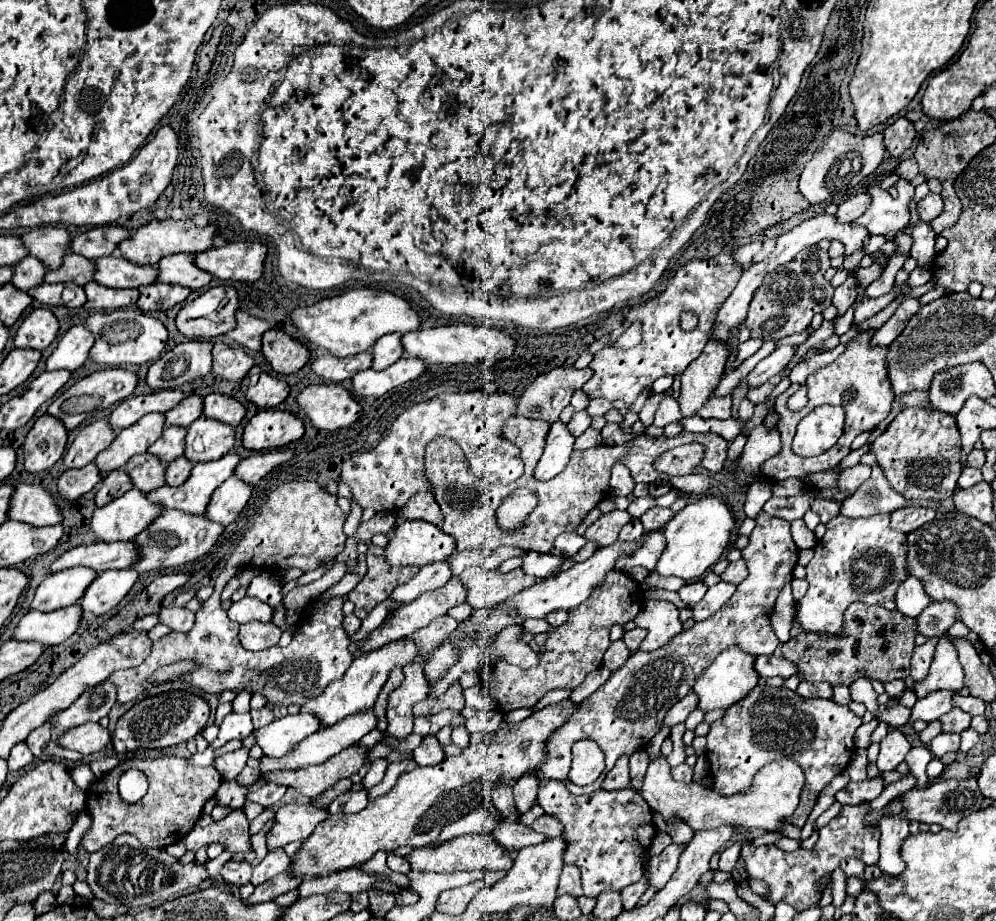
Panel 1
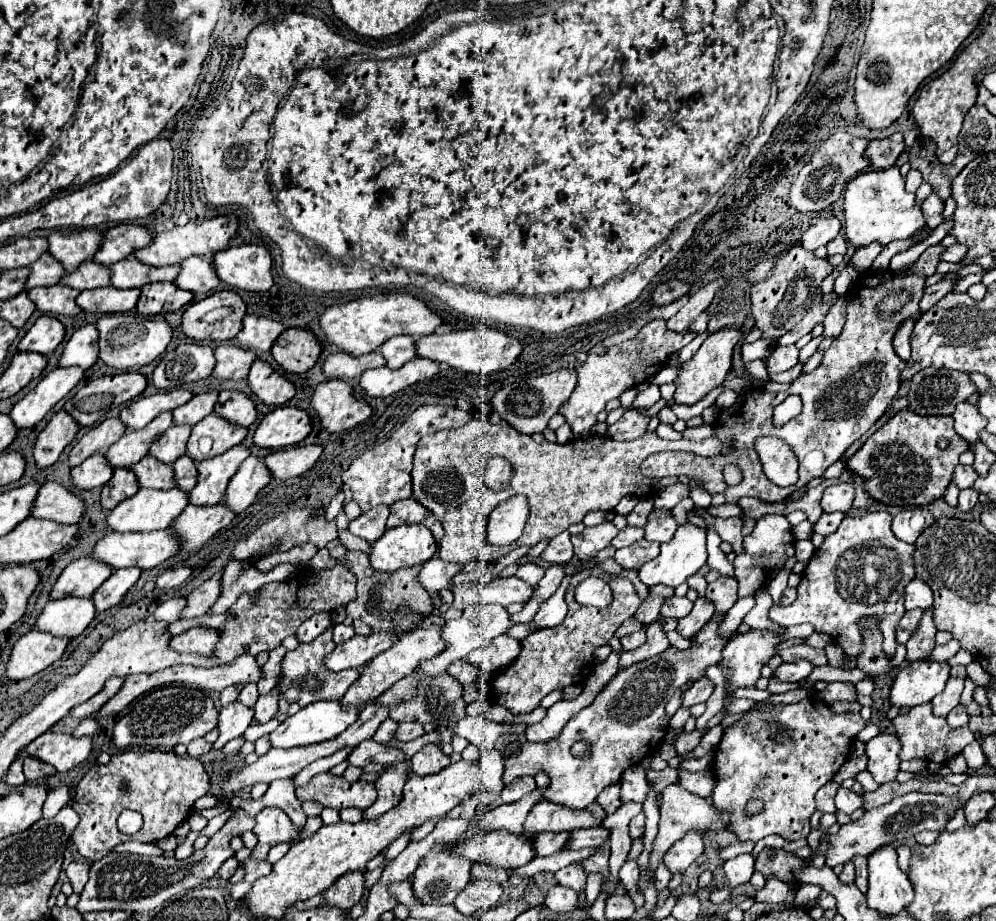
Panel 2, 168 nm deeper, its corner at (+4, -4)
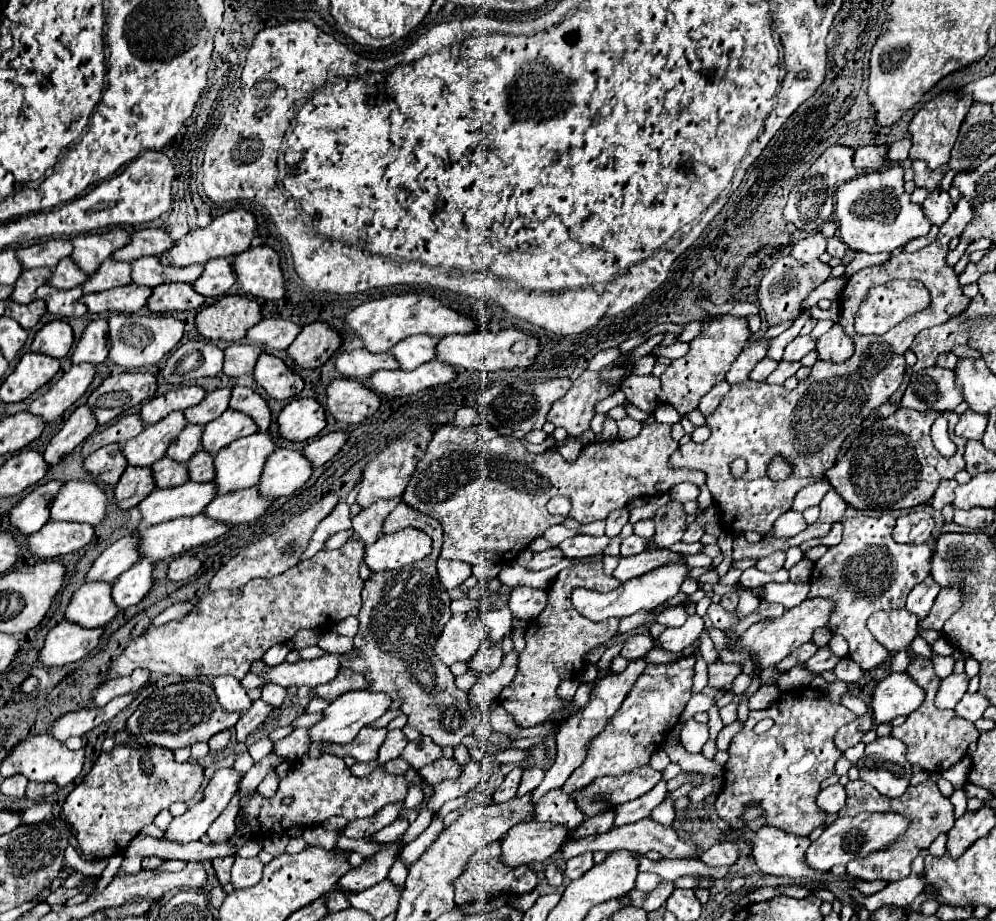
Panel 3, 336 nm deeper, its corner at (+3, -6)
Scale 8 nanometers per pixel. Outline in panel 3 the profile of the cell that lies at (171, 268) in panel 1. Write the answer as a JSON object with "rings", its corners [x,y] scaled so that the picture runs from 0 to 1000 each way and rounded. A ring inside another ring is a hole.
{"rings":[[[216,280],[206,287],[206,295],[198,302],[194,313],[208,321],[208,324],[218,324],[226,321],[226,317],[236,308],[238,300],[234,298],[234,289],[230,280]]]}

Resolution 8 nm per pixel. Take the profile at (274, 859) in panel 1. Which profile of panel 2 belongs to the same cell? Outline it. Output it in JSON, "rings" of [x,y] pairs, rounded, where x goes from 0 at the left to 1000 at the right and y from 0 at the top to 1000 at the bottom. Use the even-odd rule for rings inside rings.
{"rings":[[[245,934],[245,940],[247,940],[247,953],[245,955],[251,960],[255,960],[263,951],[269,951],[269,947],[273,945],[273,938],[269,934],[263,934],[263,936]]]}

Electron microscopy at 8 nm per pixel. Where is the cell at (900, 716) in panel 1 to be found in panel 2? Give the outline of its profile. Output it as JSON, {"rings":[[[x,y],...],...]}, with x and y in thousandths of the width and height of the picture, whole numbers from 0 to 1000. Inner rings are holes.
{"rings":[[[934,764],[920,767],[912,775],[904,775],[896,784],[898,784],[900,797],[902,797],[904,806],[906,806],[906,814],[904,814],[906,825],[928,823],[932,827],[952,827],[954,823],[964,819],[972,808],[978,806],[978,795],[972,788],[954,790],[950,786],[950,780],[936,777],[936,767]],[[918,819],[922,819],[922,821],[918,821]]]}

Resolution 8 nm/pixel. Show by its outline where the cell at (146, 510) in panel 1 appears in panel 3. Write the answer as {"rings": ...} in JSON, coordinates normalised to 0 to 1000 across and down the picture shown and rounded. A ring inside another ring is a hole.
{"rings":[[[186,523],[168,532],[154,532],[138,552],[142,554],[144,571],[154,571],[182,560],[196,560],[206,554],[206,549],[218,539],[216,523]]]}

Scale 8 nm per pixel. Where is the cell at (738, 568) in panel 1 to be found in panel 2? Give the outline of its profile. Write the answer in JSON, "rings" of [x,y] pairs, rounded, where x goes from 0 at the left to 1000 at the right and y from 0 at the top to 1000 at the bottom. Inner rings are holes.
{"rings":[[[723,625],[719,632],[713,632],[709,638],[709,649],[719,654],[721,664],[729,664],[741,651],[741,630],[735,625]]]}

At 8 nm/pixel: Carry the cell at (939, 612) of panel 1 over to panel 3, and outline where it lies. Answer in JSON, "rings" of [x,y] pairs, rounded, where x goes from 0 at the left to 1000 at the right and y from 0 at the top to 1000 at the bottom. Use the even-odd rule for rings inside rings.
{"rings":[[[887,662],[879,664],[870,673],[872,686],[893,708],[911,706],[915,695],[921,691],[921,669],[913,662]]]}

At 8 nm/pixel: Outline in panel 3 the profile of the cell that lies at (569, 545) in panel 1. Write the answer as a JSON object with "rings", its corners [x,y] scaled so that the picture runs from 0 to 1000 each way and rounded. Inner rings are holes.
{"rings":[[[551,595],[547,599],[541,599],[535,604],[535,608],[531,610],[529,619],[545,619],[551,615],[557,615],[561,608],[565,608],[565,599],[561,595]]]}

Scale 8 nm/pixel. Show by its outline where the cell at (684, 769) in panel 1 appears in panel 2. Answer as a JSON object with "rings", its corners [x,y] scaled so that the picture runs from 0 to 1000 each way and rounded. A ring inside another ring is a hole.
{"rings":[[[669,832],[667,836],[663,836],[663,838],[657,838],[657,836],[653,836],[651,840],[649,840],[649,845],[651,845],[651,849],[655,849],[657,851],[657,856],[659,856],[659,860],[663,860],[667,853],[671,853],[671,851],[681,851],[681,834],[673,834],[673,832]]]}

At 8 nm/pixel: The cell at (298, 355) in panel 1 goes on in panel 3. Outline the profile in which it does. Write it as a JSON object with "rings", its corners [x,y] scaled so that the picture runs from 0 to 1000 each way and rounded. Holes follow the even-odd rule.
{"rings":[[[316,350],[300,360],[288,382],[302,400],[320,400],[334,387],[342,371],[342,363],[334,354]]]}

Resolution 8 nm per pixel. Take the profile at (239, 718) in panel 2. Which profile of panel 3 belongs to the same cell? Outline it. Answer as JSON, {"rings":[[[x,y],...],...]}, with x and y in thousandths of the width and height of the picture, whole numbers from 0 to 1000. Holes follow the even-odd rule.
{"rings":[[[218,734],[218,736],[214,736],[214,749],[220,758],[220,764],[230,773],[246,775],[252,767],[252,760],[250,760],[248,751],[238,736]]]}

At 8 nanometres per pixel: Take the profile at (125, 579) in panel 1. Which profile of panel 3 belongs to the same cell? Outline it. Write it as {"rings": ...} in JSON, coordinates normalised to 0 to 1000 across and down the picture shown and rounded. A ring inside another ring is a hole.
{"rings":[[[144,606],[113,632],[113,651],[121,662],[126,662],[128,658],[136,658],[138,654],[142,654],[152,638],[154,610],[146,610]]]}

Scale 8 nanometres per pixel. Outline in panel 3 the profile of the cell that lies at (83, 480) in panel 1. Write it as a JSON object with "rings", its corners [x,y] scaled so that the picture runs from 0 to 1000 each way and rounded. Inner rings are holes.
{"rings":[[[107,482],[85,499],[85,508],[105,526],[117,526],[128,506],[121,482]]]}

